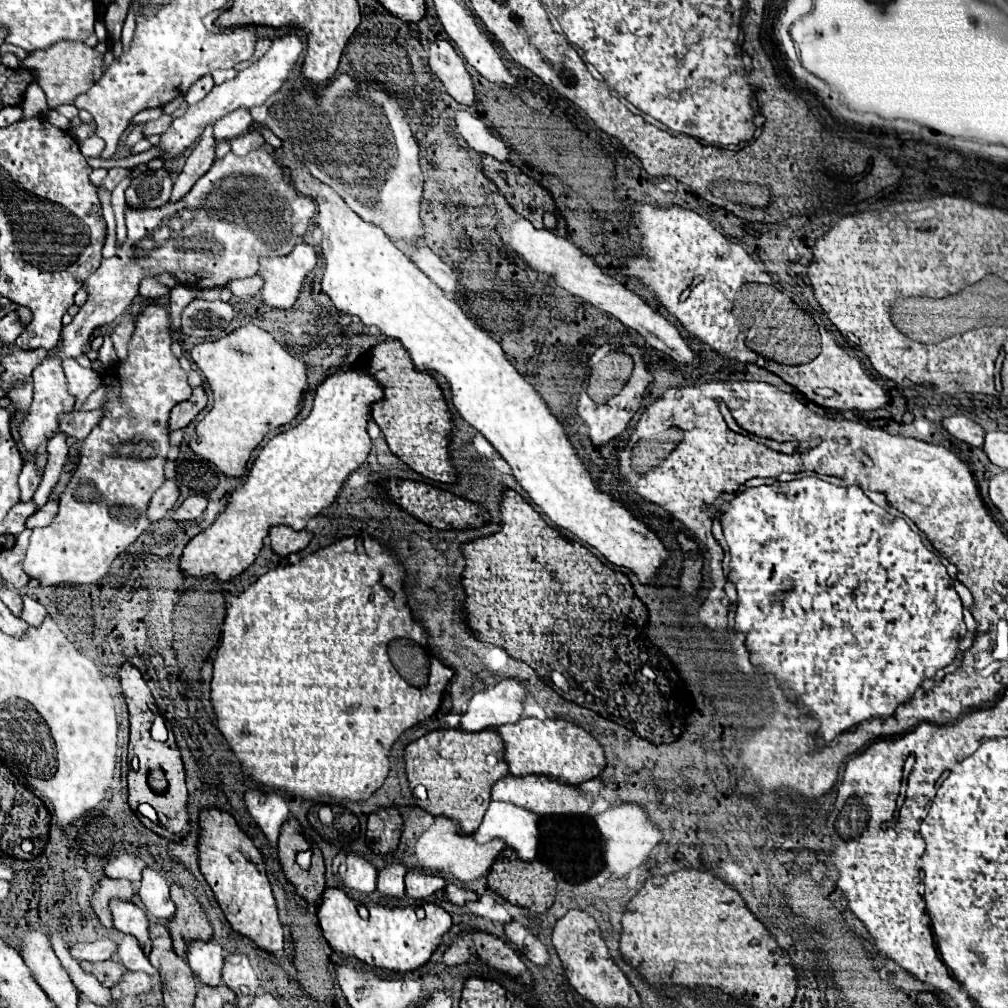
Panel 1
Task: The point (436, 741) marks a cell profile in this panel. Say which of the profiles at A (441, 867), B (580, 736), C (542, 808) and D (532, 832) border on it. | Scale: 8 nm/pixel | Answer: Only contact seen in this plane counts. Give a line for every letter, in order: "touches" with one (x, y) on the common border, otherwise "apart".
A: touches (454, 824)
B: touches (503, 750)
C: touches (494, 783)
D: touches (482, 818)

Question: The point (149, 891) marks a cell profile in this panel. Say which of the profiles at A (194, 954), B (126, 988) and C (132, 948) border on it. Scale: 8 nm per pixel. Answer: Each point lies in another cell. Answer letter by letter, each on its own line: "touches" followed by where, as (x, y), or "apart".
A: apart
B: apart
C: apart

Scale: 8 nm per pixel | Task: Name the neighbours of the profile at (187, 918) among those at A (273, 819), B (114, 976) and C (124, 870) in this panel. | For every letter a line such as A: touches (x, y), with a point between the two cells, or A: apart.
A: apart
B: apart
C: apart

